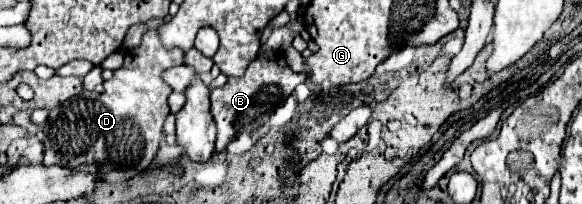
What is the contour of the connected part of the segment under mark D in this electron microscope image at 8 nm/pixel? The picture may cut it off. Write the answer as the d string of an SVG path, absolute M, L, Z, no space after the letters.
M149 30L143 36L141 46L127 52L123 66L105 82L101 94L85 90L49 112L47 124L43 126L43 164L61 168L95 164L97 180L107 184L121 184L143 174L161 146L163 124L169 116L167 98L171 86L161 74L181 62L183 52L177 48L165 50L157 40L157 30Z

